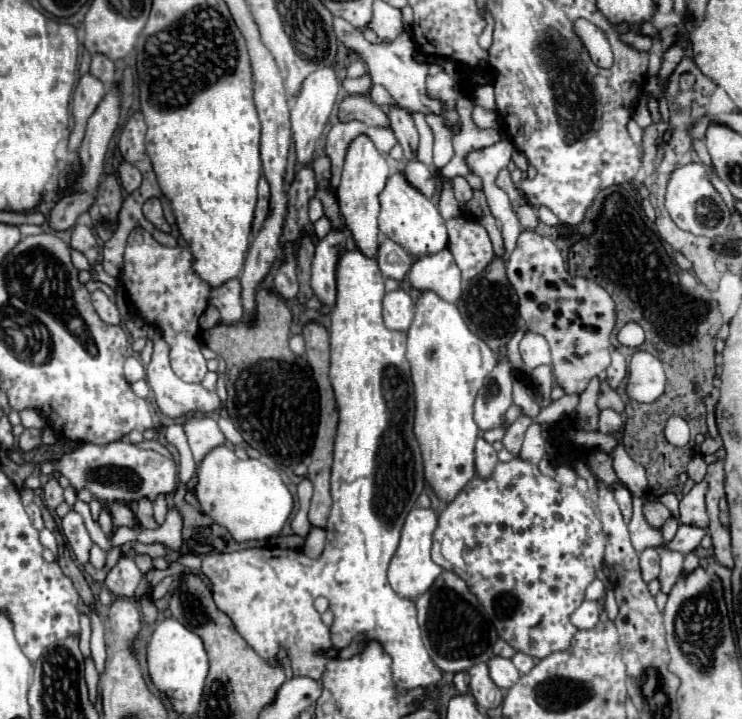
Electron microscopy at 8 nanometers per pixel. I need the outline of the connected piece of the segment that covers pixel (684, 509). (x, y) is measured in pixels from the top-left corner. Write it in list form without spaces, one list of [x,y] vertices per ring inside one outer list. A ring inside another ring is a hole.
[[[706,480],[694,484],[694,488],[680,500],[680,518],[678,518],[680,524],[698,526],[698,528],[708,526],[708,514],[706,514],[706,504],[704,504],[706,486],[708,486]]]

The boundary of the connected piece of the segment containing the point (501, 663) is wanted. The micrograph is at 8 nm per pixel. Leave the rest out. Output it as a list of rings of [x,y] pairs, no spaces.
[[[492,656],[490,662],[488,662],[488,668],[490,668],[490,678],[502,690],[508,690],[510,686],[514,686],[518,682],[518,678],[520,678],[520,674],[514,668],[512,660],[502,658],[502,656]]]

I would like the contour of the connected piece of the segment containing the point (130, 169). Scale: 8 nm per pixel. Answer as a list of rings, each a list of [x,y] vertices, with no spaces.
[[[128,162],[120,164],[118,174],[120,174],[120,184],[122,184],[122,188],[126,192],[134,192],[140,186],[140,182],[142,182],[142,174],[134,166],[130,166]]]

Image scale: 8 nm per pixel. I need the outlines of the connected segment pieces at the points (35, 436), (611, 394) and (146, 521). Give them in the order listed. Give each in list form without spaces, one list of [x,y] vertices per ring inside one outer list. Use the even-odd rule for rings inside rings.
[[[24,430],[18,438],[18,448],[22,452],[32,452],[34,448],[40,446],[40,436],[42,436],[40,430]]]
[[[602,382],[602,394],[600,394],[600,398],[598,398],[598,408],[600,408],[600,410],[612,408],[612,410],[618,412],[618,414],[624,412],[624,402],[622,402],[622,398],[620,398],[618,392],[612,390],[606,382]]]
[[[146,498],[138,502],[138,522],[142,528],[158,528],[158,524],[152,516],[152,502],[148,502]]]

